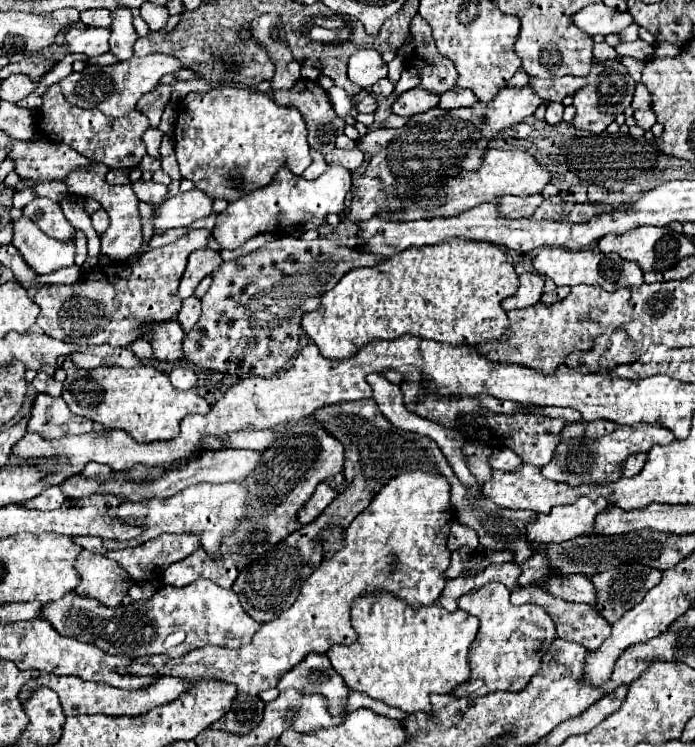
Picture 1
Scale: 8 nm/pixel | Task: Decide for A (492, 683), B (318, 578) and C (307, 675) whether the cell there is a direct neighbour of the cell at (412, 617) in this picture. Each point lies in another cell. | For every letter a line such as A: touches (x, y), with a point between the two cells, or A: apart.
A: touches (469, 646)
B: touches (368, 593)
C: touches (337, 672)

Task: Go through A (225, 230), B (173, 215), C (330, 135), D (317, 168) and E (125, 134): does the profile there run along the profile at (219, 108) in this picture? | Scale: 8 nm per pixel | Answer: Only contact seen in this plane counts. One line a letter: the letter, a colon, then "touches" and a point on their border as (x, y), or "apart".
A: touches (268, 183)
B: touches (205, 192)
C: touches (298, 112)
D: touches (309, 164)
E: apart

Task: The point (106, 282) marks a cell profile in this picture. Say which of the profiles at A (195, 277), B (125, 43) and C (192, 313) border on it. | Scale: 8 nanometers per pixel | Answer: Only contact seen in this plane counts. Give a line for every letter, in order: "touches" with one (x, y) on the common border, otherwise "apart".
A: touches (184, 271)
B: apart
C: touches (179, 310)

